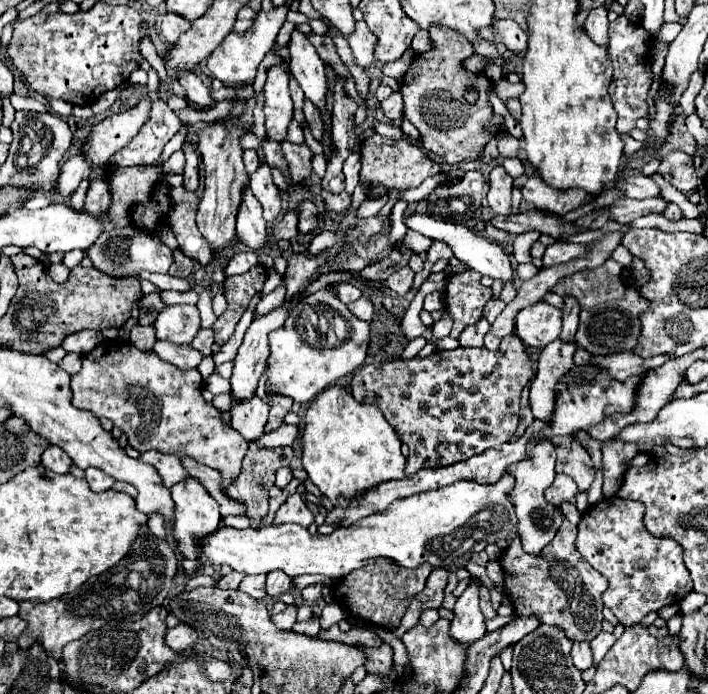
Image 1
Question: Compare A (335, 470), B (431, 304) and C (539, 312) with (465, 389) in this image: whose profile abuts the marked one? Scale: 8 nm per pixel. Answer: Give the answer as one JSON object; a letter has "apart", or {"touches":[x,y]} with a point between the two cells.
{"A":{"touches":[380,411]},"B":"apart","C":{"touches":[519,339]}}

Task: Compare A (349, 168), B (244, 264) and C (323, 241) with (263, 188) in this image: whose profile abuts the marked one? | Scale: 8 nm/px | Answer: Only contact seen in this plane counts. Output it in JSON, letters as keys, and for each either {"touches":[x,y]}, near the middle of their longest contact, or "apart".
{"A":"apart","B":"apart","C":"apart"}

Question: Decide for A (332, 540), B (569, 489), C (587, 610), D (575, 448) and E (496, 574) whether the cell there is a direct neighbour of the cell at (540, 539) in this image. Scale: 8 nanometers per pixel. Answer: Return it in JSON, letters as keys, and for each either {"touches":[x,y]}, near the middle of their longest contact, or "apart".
{"A":{"touches":[512,502]},"B":{"touches":[546,490]},"C":{"touches":[544,548]},"D":{"touches":[556,454]},"E":"apart"}

